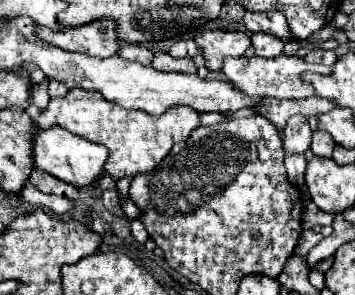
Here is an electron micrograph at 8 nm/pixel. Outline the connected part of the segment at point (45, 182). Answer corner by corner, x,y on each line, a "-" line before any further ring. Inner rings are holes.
33,170
33,176
29,178
33,182
35,188
39,188
41,192
47,192
47,194
57,194
57,196
65,196
69,200
77,200
79,198
79,190
73,188
73,184
65,184
61,180
57,180
55,176
49,176
47,172
41,172
41,170

